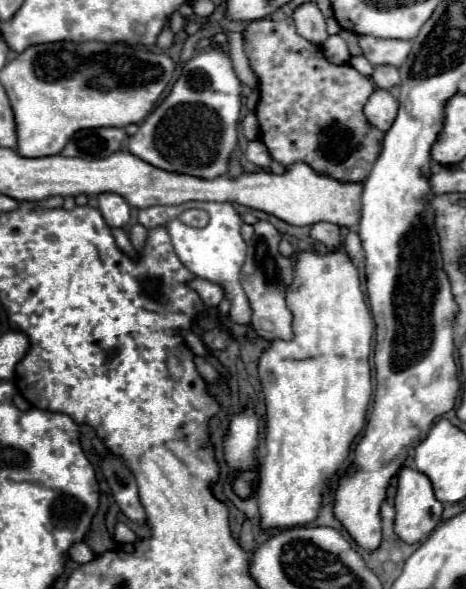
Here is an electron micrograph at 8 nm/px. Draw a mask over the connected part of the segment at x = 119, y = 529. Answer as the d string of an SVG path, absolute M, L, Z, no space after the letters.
M118 522L115 527L115 540L120 544L134 544L139 538L126 524Z

